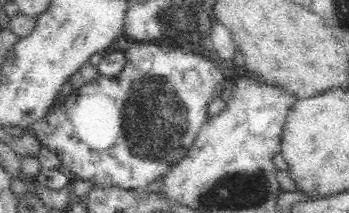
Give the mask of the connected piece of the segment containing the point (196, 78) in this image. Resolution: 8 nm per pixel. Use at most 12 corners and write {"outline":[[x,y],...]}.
{"outline":[[185,42],[127,43],[30,127],[93,189],[146,190],[230,74]]}

